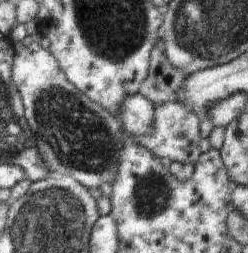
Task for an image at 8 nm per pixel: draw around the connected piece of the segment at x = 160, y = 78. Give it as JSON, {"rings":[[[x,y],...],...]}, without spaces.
{"rings":[[[159,38],[151,50],[149,71],[140,85],[139,93],[154,106],[164,102],[183,102],[178,93],[187,76],[167,61],[162,39]]]}

